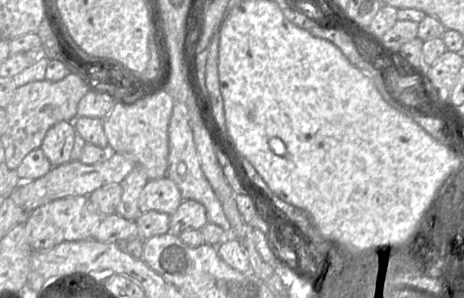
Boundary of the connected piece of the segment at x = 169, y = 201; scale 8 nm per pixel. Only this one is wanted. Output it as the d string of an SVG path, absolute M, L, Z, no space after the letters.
M167 176L150 179L139 196L140 213L151 210L173 214L183 201L177 185Z

